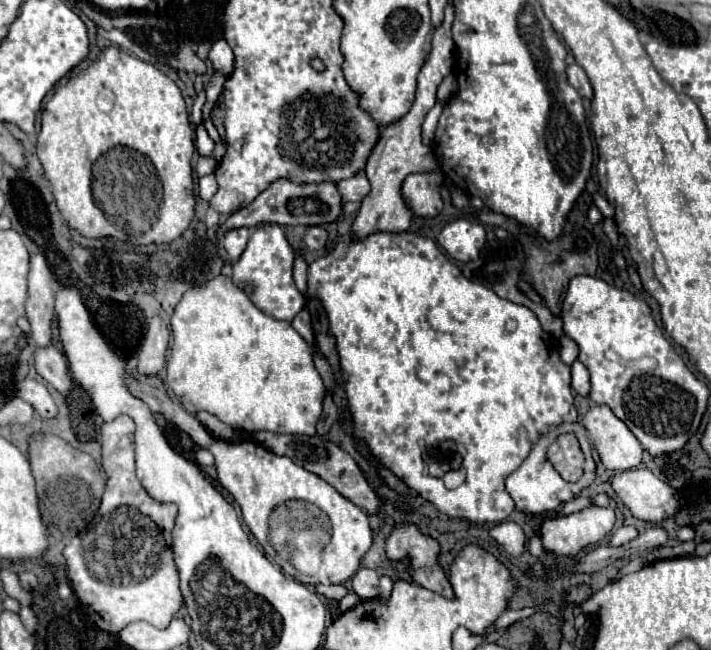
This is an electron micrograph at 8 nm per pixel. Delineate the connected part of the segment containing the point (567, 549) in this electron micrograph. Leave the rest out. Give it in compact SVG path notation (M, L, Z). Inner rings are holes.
M590 506L576 514L556 515L542 524L542 544L554 554L572 556L588 544L602 540L614 522L614 510L600 506Z

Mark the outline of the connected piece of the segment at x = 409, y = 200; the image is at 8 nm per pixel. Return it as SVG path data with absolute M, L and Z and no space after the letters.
M410 174L402 184L402 198L406 206L418 218L434 218L442 210L438 188L442 186L442 174Z

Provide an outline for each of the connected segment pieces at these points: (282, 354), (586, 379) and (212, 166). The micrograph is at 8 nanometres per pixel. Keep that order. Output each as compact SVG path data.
M220 276L184 294L172 314L170 328L172 346L166 364L166 382L174 394L182 398L180 402L190 414L206 410L232 430L314 436L318 416L322 414L324 384L314 366L310 346L290 322L276 320L256 310L256 306L248 302L248 294L244 294L244 290L236 290L230 278Z
M578 360L572 364L572 388L580 396L588 398L588 392L590 392L590 374L588 374L586 366L582 362L578 362Z
M200 156L196 162L196 172L198 172L198 176L212 174L216 170L216 166L218 166L218 162L212 156Z

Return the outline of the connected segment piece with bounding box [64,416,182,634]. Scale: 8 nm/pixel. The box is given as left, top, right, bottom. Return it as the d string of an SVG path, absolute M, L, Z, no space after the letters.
M130 416L102 424L102 468L108 474L106 492L86 538L72 540L64 548L68 578L80 602L90 608L98 628L118 634L136 620L166 628L182 606L170 538L178 508L150 498L140 484L134 464L134 420Z

